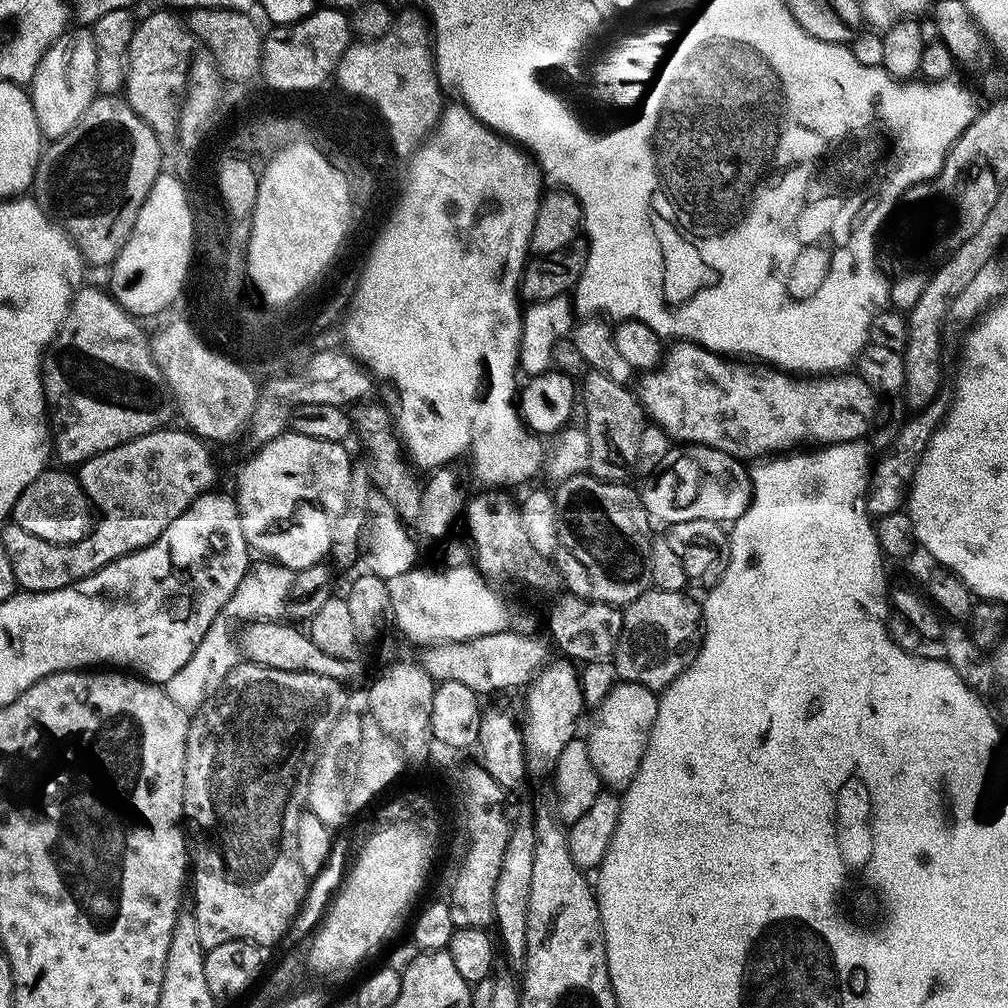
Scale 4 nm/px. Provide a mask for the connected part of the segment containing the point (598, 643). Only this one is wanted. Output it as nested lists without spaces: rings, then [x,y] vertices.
[[[564,594],[560,602],[553,608],[552,617],[548,620],[548,632],[552,640],[560,644],[561,657],[583,666],[599,660],[612,660],[622,638],[624,612],[619,608],[583,600],[580,596]]]

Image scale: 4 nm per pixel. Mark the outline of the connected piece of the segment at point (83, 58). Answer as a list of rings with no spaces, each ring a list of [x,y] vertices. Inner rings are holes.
[[[65,31],[50,46],[30,85],[32,105],[34,114],[38,114],[40,132],[52,142],[70,134],[70,130],[74,130],[74,126],[82,122],[82,114],[86,114],[86,110],[90,110],[90,106],[98,98],[96,40],[91,31],[72,31]]]

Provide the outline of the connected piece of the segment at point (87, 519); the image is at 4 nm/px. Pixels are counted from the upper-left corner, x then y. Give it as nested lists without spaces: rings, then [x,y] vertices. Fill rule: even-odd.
[[[57,468],[43,472],[23,492],[12,512],[12,522],[28,534],[42,538],[51,545],[77,545],[92,536],[96,525],[95,511],[90,507],[88,494],[80,479],[71,471]]]

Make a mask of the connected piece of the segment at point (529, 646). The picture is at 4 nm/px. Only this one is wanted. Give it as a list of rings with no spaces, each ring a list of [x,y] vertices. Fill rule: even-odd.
[[[514,630],[470,642],[441,643],[425,649],[422,654],[420,663],[435,682],[441,684],[456,681],[470,686],[481,696],[500,690],[525,689],[550,660],[548,650],[540,638],[526,636]]]

